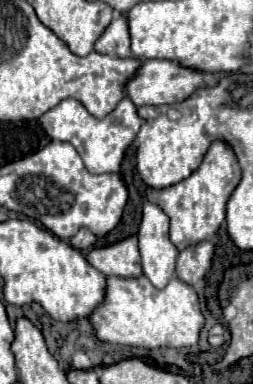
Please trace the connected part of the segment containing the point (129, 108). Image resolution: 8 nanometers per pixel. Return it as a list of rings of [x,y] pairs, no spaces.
[[[128,96],[106,118],[94,118],[78,100],[68,98],[68,100],[62,100],[56,108],[48,110],[40,118],[40,124],[52,140],[70,142],[78,150],[78,154],[82,156],[82,160],[90,172],[102,174],[102,172],[118,172],[120,170],[124,152],[136,138],[140,126],[144,124],[144,118],[138,116],[138,108]]]

